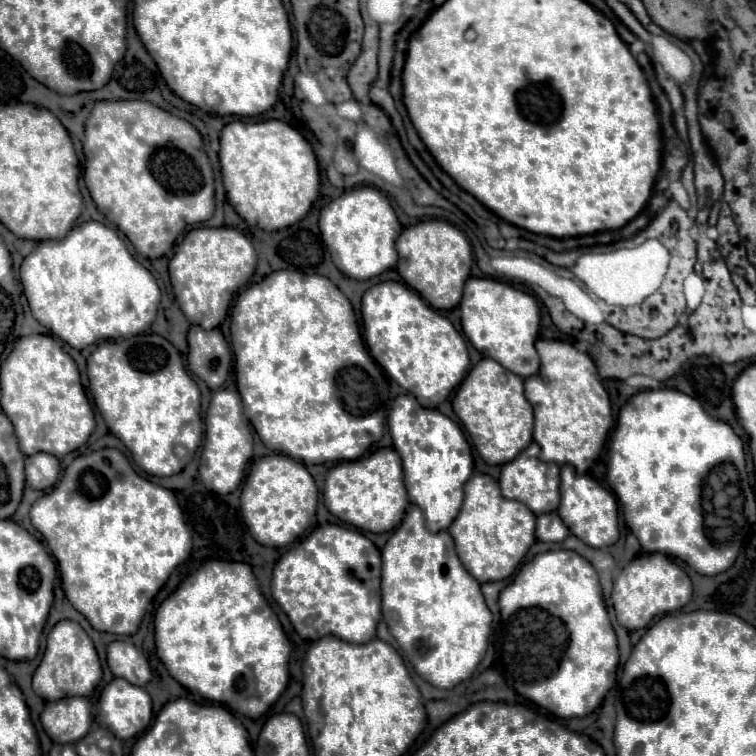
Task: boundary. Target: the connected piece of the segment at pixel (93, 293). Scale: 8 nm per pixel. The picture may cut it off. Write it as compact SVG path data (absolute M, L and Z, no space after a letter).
M95 220L75 226L63 240L41 242L23 260L19 276L33 318L71 348L87 348L99 340L129 338L149 332L161 300L161 290L153 274L131 256L117 230L111 230L109 226Z

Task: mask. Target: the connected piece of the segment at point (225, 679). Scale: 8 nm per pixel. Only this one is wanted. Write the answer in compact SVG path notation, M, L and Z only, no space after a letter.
M209 560L195 574L191 574L157 610L155 614L155 644L157 656L167 666L169 674L187 690L203 694L213 702L225 702L231 710L259 718L275 704L289 682L289 640L261 594L257 580L247 564Z

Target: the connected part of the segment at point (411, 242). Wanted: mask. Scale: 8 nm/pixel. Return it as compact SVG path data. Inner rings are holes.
M423 220L401 232L397 238L397 272L435 310L451 310L463 296L465 280L471 274L471 246L467 238L445 220Z

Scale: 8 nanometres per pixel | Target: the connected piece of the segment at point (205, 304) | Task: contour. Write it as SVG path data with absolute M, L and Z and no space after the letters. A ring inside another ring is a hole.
M195 228L187 232L169 262L171 286L187 320L205 330L217 328L225 320L237 290L251 280L255 264L257 254L253 244L235 228Z

